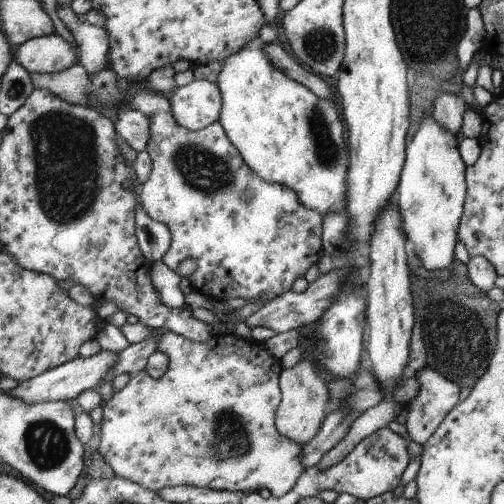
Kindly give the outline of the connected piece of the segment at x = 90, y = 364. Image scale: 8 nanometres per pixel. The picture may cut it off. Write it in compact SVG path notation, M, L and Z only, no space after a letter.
M101 350L97 354L88 357L76 357L74 360L53 368L51 371L44 372L43 375L34 376L30 380L18 382L8 394L24 400L26 404L36 404L36 402L75 400L81 392L87 389L96 389L104 384L106 372L116 364L116 356L120 352L110 352L110 350Z

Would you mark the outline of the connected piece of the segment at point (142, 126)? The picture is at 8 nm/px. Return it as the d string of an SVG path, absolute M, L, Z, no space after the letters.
M134 109L120 110L114 118L114 123L115 130L130 144L130 148L134 148L138 153L145 150L148 141L151 140L148 114Z

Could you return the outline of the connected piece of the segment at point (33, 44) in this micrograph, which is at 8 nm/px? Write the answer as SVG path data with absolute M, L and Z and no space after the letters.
M41 36L17 47L16 62L30 74L54 74L79 62L70 42L62 36Z

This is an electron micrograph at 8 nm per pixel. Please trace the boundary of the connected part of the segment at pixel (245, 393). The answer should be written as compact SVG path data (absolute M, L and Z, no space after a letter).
M164 332L160 338L156 340L157 349L159 351L164 352L168 355L168 360L170 360L168 364L168 370L164 373L162 378L154 379L152 378L145 370L140 371L136 376L130 378L130 381L122 388L120 391L115 392L112 396L111 400L108 402L103 401L101 407L103 410L103 417L102 417L102 424L100 424L100 446L98 446L99 453L102 455L102 458L106 460L106 462L110 465L110 468L114 470L116 475L120 478L130 480L130 482L135 482L138 486L142 486L146 490L151 491L160 491L162 488L166 487L174 487L174 486L183 486L183 485L194 485L195 487L200 488L209 488L213 491L218 492L246 492L248 493L259 493L260 490L266 488L270 490L272 497L281 497L287 495L296 484L299 483L299 478L306 472L306 468L302 466L302 462L300 462L300 454L304 452L304 444L298 444L298 442L294 442L294 440L290 440L290 438L284 438L282 434L280 434L279 429L276 428L276 411L278 411L278 406L280 406L280 390L278 390L278 376L280 376L280 366L278 366L278 362L274 360L276 356L272 356L270 352L268 352L268 348L266 348L266 344L264 343L264 348L258 348L256 344L262 344L263 342L257 341L254 339L254 352L252 350L246 350L246 354L244 354L244 348L246 348L246 344L244 344L244 338L238 338L237 334L228 334L225 335L224 333L221 334L213 334L210 340L206 340L206 342L196 342L195 340L188 340L187 337L180 336L175 332Z

